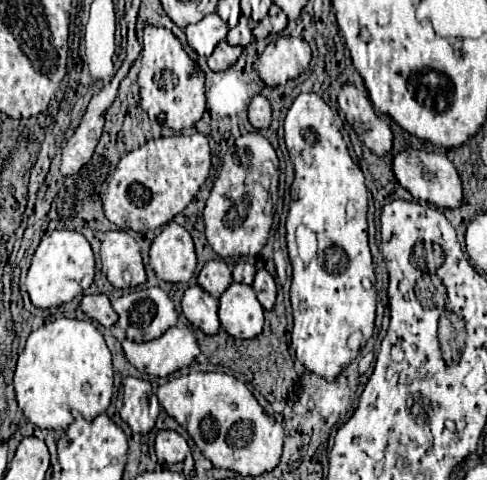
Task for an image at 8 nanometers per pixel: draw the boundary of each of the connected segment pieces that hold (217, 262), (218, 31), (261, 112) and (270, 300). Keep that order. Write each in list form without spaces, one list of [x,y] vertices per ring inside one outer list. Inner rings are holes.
[[[212,259],[208,261],[200,275],[198,275],[198,283],[202,289],[206,289],[212,297],[220,297],[232,283],[232,271],[228,269],[228,265],[222,259]]]
[[[210,13],[206,15],[202,21],[194,23],[194,25],[188,25],[184,29],[186,33],[186,39],[188,39],[188,45],[202,57],[208,57],[214,47],[226,39],[226,33],[228,33],[228,27],[226,23],[216,15],[216,13]]]
[[[262,95],[252,97],[252,103],[248,107],[248,117],[250,117],[250,123],[256,129],[266,129],[270,125],[270,119],[272,119],[272,111],[270,111],[268,99],[262,97]]]
[[[260,269],[254,277],[254,283],[252,283],[256,295],[258,295],[258,301],[260,305],[270,311],[274,307],[274,301],[276,301],[276,283],[274,283],[274,277],[266,271],[266,269]]]

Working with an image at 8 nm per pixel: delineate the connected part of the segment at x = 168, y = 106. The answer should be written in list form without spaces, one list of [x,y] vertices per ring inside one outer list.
[[[144,27],[142,35],[142,67],[138,75],[140,83],[140,105],[152,117],[164,115],[164,123],[174,129],[190,129],[204,115],[204,73],[182,49],[182,43],[164,27]]]

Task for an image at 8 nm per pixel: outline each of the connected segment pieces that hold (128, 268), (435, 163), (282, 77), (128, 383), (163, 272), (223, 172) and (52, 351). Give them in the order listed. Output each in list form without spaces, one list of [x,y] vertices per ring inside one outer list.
[[[106,231],[100,259],[104,275],[116,289],[138,287],[146,281],[140,245],[126,231]]]
[[[404,149],[394,155],[392,171],[398,179],[398,183],[412,193],[414,199],[428,201],[436,207],[458,207],[462,203],[462,183],[458,177],[456,167],[448,161],[444,153],[436,151],[420,151],[420,149]]]
[[[280,37],[268,43],[258,59],[258,75],[266,85],[284,85],[286,81],[298,77],[310,63],[310,47],[304,39]]]
[[[126,377],[122,381],[116,407],[120,411],[120,417],[136,433],[152,431],[160,411],[160,403],[156,393],[152,391],[152,385],[138,377]]]
[[[170,221],[162,227],[150,247],[150,267],[158,279],[172,283],[186,283],[196,269],[196,253],[190,233]]]
[[[258,131],[240,135],[222,159],[220,173],[204,209],[206,239],[220,257],[256,255],[264,247],[272,227],[272,215],[264,213],[270,193],[264,189],[260,179],[272,177],[278,179],[278,157],[270,141]]]
[[[56,319],[42,329],[30,333],[24,351],[18,357],[14,373],[14,391],[20,411],[40,429],[66,429],[72,423],[72,411],[78,411],[84,419],[94,419],[104,413],[112,401],[114,375],[112,375],[112,355],[104,343],[102,333],[92,321],[80,319]]]

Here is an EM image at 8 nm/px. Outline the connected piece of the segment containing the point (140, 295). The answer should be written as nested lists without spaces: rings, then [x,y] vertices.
[[[160,287],[136,289],[112,301],[112,307],[120,317],[118,325],[136,343],[156,339],[178,321],[170,297]]]

